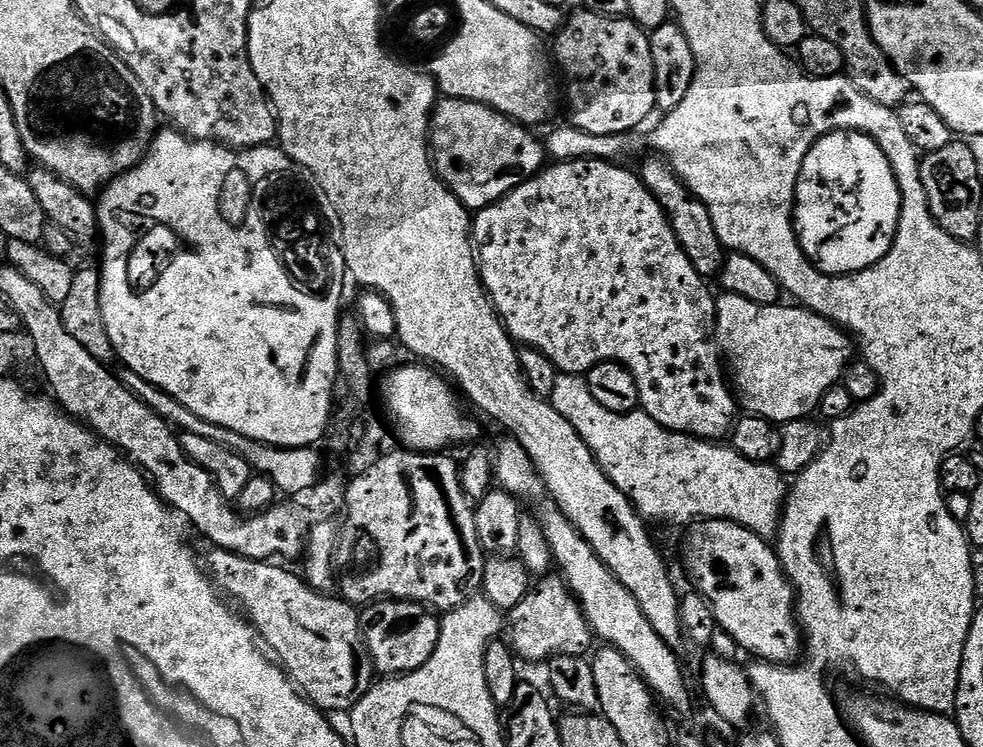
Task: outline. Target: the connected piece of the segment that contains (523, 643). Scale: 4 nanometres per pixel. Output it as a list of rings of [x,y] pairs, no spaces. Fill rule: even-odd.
[[[556,574],[543,577],[539,584],[529,591],[526,598],[522,598],[522,602],[518,602],[518,606],[507,613],[506,636],[512,651],[521,661],[547,662],[558,655],[587,657],[593,651],[594,633],[576,596]]]

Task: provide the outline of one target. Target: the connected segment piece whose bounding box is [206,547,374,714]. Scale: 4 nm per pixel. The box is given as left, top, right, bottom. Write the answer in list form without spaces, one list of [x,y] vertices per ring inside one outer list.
[[[213,547],[211,551],[208,564],[206,560],[206,568],[213,585],[225,597],[233,596],[244,607],[243,615],[250,621],[259,639],[267,645],[270,652],[272,647],[271,655],[287,672],[288,679],[296,685],[304,699],[328,714],[344,712],[355,704],[357,707],[374,683],[372,658],[365,649],[364,637],[360,630],[360,612],[343,598],[316,591],[303,575],[295,576],[294,573],[279,568],[284,567],[279,563],[251,560],[218,547]]]

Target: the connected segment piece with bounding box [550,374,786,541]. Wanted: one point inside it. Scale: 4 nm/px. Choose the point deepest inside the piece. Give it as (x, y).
(666, 475)

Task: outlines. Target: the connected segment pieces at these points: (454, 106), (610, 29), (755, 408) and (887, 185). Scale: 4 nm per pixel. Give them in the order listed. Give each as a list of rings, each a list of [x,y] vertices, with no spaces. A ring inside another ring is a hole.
[[[444,98],[437,103],[430,125],[430,159],[437,176],[469,210],[488,208],[519,184],[535,176],[546,164],[546,148],[531,136],[525,125],[516,123],[495,109],[478,101]]]
[[[579,11],[571,13],[554,36],[554,64],[568,83],[571,127],[595,136],[624,136],[657,111],[649,33],[630,18],[615,20]]]
[[[727,294],[721,295],[716,301],[716,338],[720,345],[723,359],[730,365],[730,376],[734,381],[735,391],[742,401],[743,411],[754,416],[761,416],[764,420],[771,420],[773,425],[776,426],[788,424],[792,420],[802,420],[811,417],[817,411],[822,394],[826,394],[826,390],[830,390],[835,384],[843,381],[844,373],[848,370],[848,365],[853,363],[854,360],[854,341],[844,329],[832,323],[831,320],[822,318],[818,313],[803,306],[792,306],[796,308],[784,307],[785,305],[783,303],[771,304],[770,306],[758,306],[746,298],[738,298],[737,296]]]
[[[831,132],[829,136],[817,140],[806,154],[804,164],[800,168],[800,176],[794,182],[796,239],[800,241],[800,249],[807,254],[809,260],[828,276],[847,276],[853,272],[860,272],[863,268],[878,263],[892,249],[892,240],[896,237],[898,225],[900,225],[900,187],[894,178],[892,163],[886,158],[886,154],[882,154],[882,150],[872,141],[872,137],[861,132]]]

